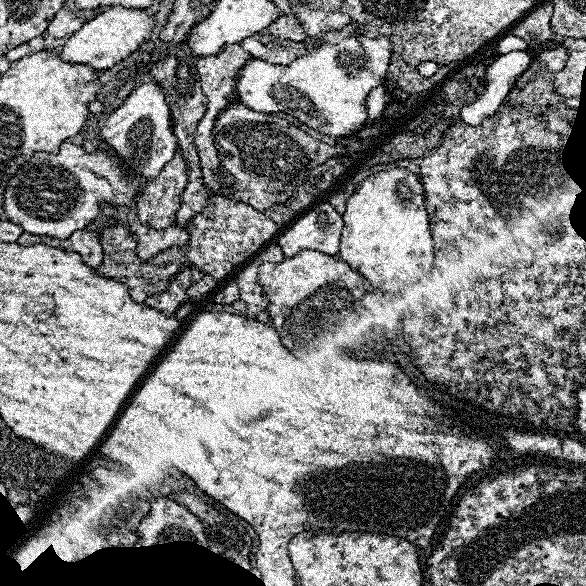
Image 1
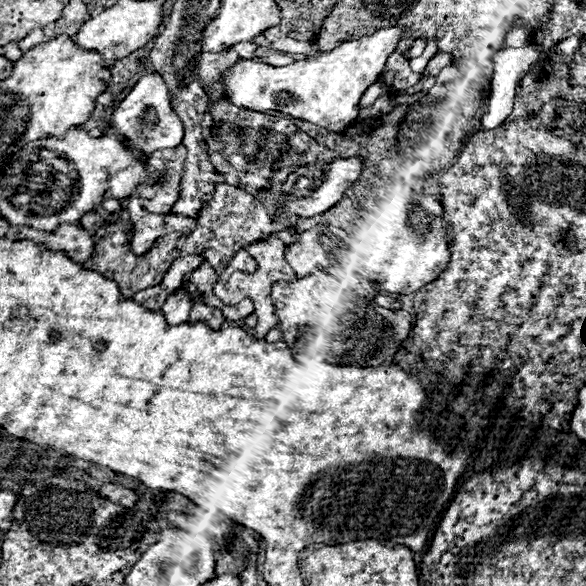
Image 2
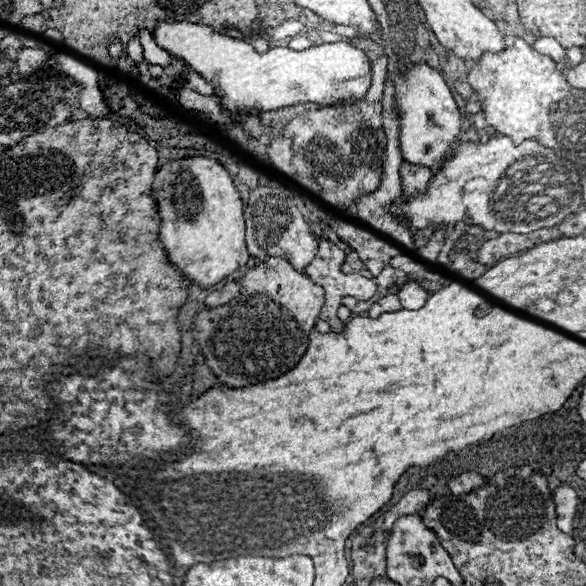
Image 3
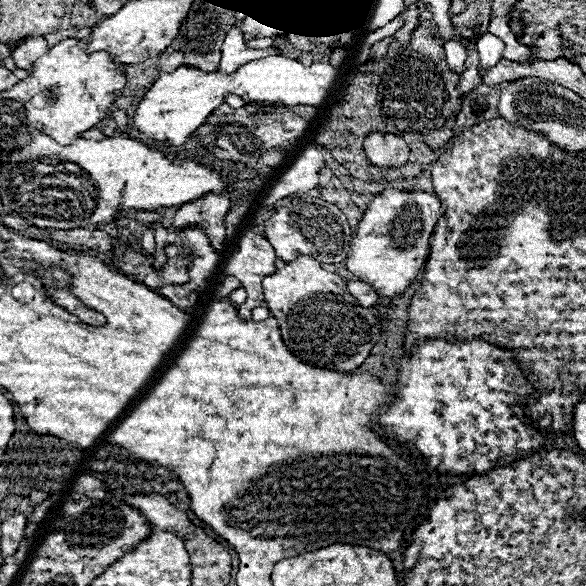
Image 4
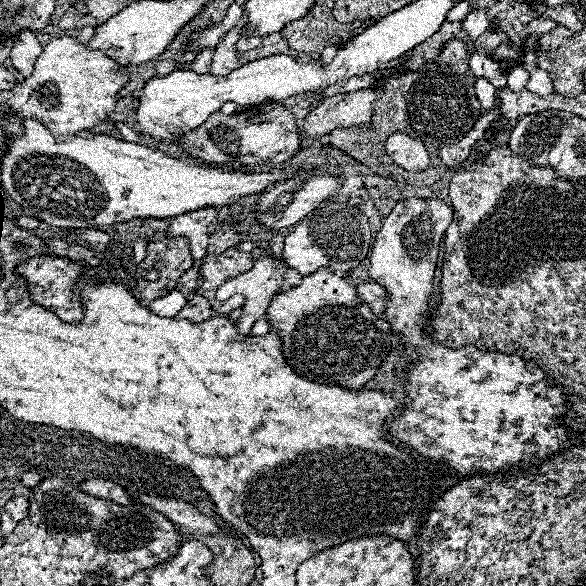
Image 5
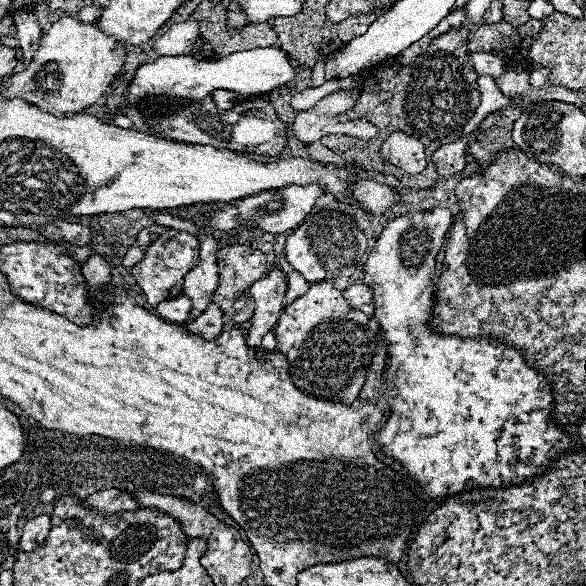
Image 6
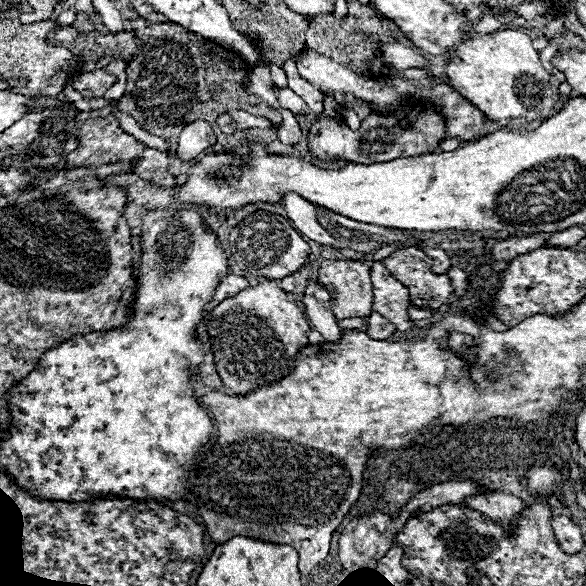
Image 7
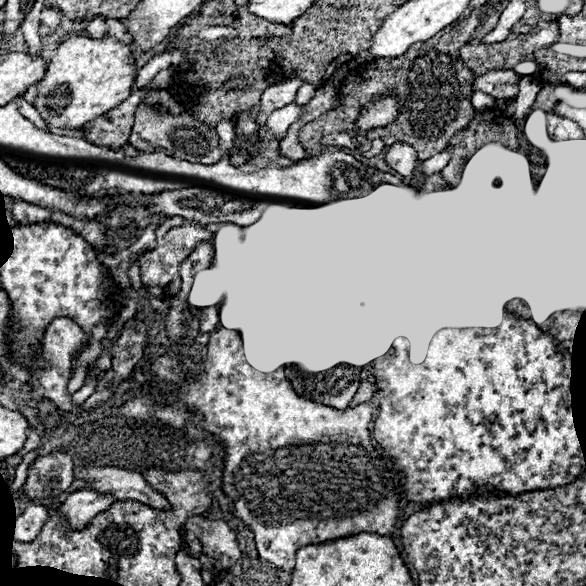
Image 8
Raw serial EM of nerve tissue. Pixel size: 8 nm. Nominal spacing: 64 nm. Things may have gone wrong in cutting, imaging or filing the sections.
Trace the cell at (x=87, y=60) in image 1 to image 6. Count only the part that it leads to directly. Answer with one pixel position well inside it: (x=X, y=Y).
(x=142, y=8)

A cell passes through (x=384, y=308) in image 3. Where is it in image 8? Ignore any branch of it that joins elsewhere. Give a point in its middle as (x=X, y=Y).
(x=209, y=320)

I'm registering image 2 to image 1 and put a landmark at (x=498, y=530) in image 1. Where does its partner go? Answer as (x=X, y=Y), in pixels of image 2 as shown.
(x=484, y=537)

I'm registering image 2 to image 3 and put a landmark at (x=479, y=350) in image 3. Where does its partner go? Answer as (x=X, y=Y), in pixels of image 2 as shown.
(x=100, y=384)

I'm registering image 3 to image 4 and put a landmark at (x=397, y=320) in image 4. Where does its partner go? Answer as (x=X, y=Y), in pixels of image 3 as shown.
(x=185, y=327)

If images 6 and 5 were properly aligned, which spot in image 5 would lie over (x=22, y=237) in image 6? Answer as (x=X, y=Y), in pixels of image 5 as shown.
(x=48, y=246)

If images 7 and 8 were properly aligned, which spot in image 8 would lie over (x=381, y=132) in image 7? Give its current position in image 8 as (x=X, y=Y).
(x=190, y=131)

